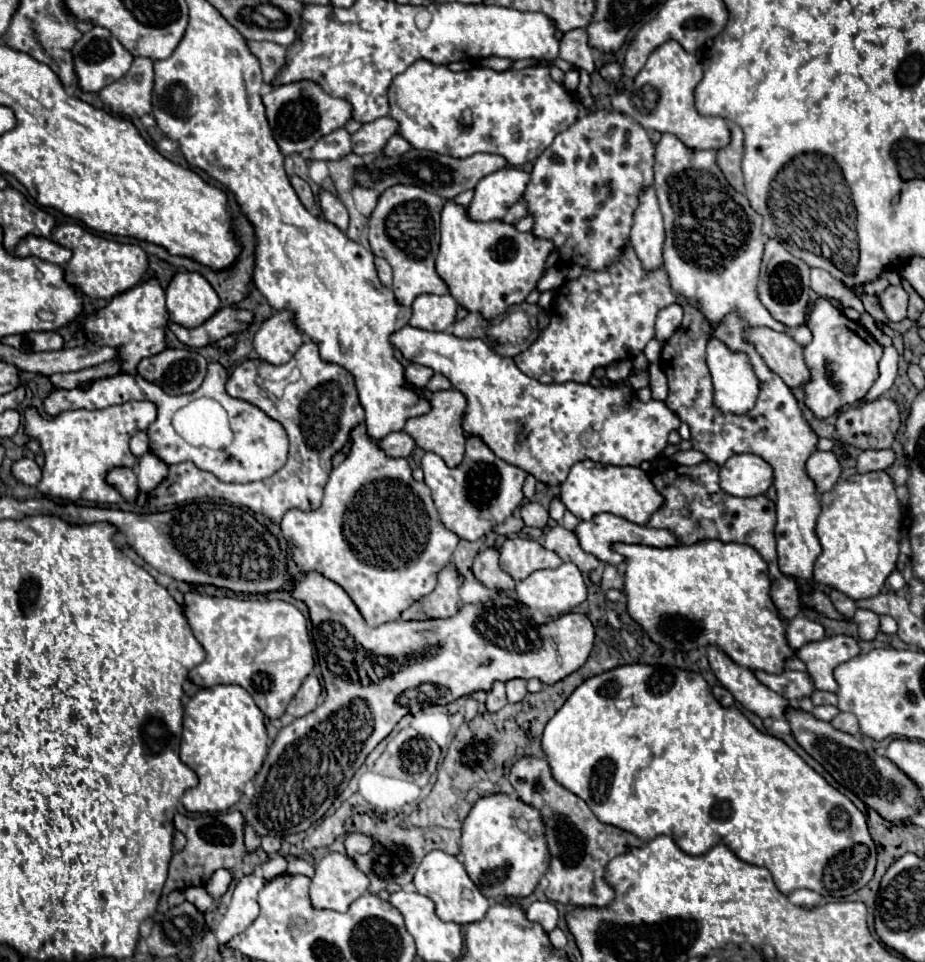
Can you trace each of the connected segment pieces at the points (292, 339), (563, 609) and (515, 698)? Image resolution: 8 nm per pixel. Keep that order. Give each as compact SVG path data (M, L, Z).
M275 312L265 320L253 338L253 350L263 362L285 364L303 344L301 332L293 324L291 312Z
M561 564L555 570L533 572L525 580L517 582L515 592L517 592L517 600L523 606L539 610L545 616L559 616L559 614L567 614L573 606L581 604L587 598L587 584L585 584L583 574L579 572L579 568L575 564Z
M515 678L515 680L505 682L505 688L507 688L507 700L509 702L519 702L527 694L527 682L521 680L521 678Z

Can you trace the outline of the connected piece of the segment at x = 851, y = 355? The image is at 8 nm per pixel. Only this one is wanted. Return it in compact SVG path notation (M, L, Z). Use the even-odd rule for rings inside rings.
M827 298L815 300L807 318L807 326L813 332L813 340L803 348L803 358L811 372L811 378L803 386L805 406L817 420L825 420L837 414L843 406L855 404L865 396L865 392L879 378L879 360L883 348L859 322L849 320ZM825 370L829 370L829 374Z

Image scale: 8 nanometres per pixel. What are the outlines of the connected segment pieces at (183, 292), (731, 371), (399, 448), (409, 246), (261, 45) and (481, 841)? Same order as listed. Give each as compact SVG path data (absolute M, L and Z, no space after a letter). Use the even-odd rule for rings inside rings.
M177 272L167 288L169 320L197 328L221 308L221 300L199 272Z
M717 338L709 340L707 344L707 366L711 372L713 382L713 404L721 414L747 414L757 400L759 384L757 378L749 366L749 360L745 354L733 354L725 344L721 344Z
M393 432L391 436L385 436L385 438L377 440L375 444L379 448L383 448L383 452L391 458L409 458L411 450L415 448L413 438L405 432Z
M397 184L397 186L387 188L379 196L377 208L373 210L373 214L369 218L371 252L375 256L385 258L391 264L391 268L393 268L393 294L395 294L397 302L403 304L403 306L411 306L411 302L419 294L447 294L449 292L445 282L435 272L435 256L439 252L439 218L441 218L441 210L443 210L443 198L439 198L437 194L425 192L419 186Z
M249 42L249 50L255 54L255 58L261 64L263 70L263 80L271 84L275 74L283 68L285 64L285 48L275 44L275 42Z
M507 794L481 798L463 822L461 854L469 878L485 898L525 898L535 890L549 868L549 850L541 814L533 806Z

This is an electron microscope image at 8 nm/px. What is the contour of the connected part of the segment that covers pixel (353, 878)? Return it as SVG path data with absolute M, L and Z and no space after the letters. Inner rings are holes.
M331 852L321 858L311 878L311 902L315 908L345 912L367 888L369 880L357 864L345 854Z

